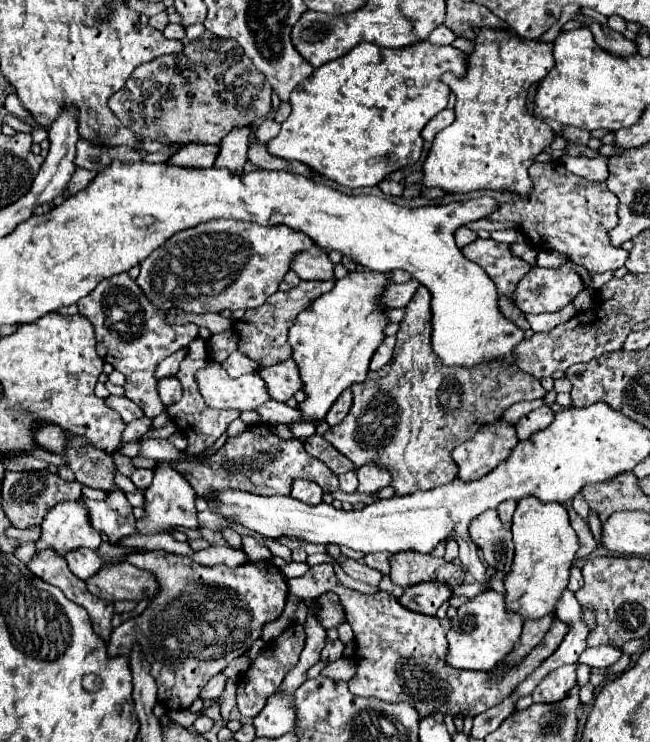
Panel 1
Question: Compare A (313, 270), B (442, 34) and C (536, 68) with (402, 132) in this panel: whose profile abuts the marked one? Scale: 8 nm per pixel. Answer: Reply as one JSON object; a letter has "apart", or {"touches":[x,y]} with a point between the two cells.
{"A":"apart","B":{"touches":[438,44]},"C":{"touches":[455,75]}}

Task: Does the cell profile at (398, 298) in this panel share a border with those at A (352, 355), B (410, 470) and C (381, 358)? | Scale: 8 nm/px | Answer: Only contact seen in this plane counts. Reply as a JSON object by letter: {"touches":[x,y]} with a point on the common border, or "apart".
{"A":{"touches":[382,297]},"B":{"touches":[413,296]},"C":"apart"}

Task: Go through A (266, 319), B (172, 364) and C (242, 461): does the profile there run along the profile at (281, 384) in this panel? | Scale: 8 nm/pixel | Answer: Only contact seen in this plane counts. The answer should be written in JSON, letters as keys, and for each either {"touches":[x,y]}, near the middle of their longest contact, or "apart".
{"A":{"touches":[274,363]},"B":"apart","C":"apart"}

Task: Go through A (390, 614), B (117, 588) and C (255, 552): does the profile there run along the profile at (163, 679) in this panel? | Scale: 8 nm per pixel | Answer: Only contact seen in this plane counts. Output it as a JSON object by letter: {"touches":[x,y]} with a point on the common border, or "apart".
{"A":{"touches":[287,587]},"B":{"touches":[146,570]},"C":{"touches":[258,561]}}

